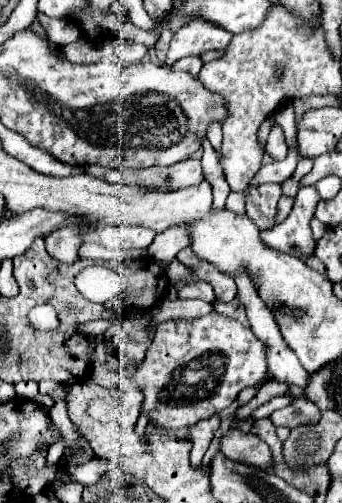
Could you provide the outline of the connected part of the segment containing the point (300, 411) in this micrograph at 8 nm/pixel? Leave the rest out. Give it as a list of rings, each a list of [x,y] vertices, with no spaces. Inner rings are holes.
[[[298,398],[290,406],[272,412],[270,420],[274,426],[294,428],[300,424],[314,424],[320,420],[320,416],[318,416],[318,408],[314,402],[310,402],[306,398]]]

